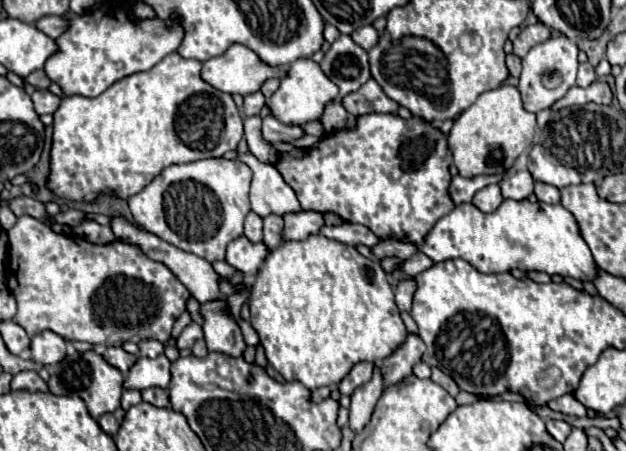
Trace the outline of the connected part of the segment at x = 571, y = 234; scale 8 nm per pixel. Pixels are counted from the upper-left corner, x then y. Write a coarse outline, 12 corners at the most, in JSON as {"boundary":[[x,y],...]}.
{"boundary":[[460,204],[420,250],[486,274],[596,270],[562,204]]}

